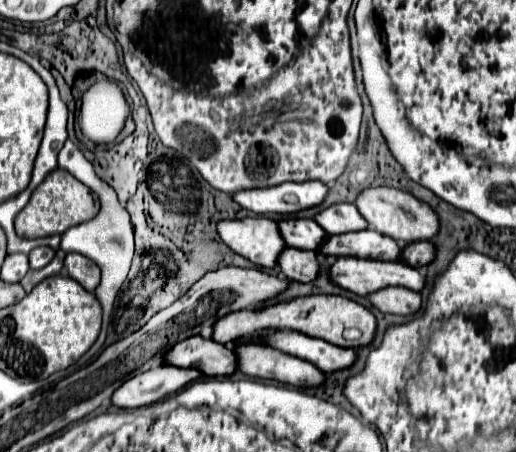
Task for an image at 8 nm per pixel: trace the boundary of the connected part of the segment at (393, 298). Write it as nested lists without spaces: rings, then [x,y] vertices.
[[[402,286],[382,288],[380,292],[374,292],[368,298],[370,298],[372,306],[376,306],[380,312],[400,314],[400,316],[408,316],[408,314],[416,312],[422,304],[422,298],[418,292],[402,288]]]

